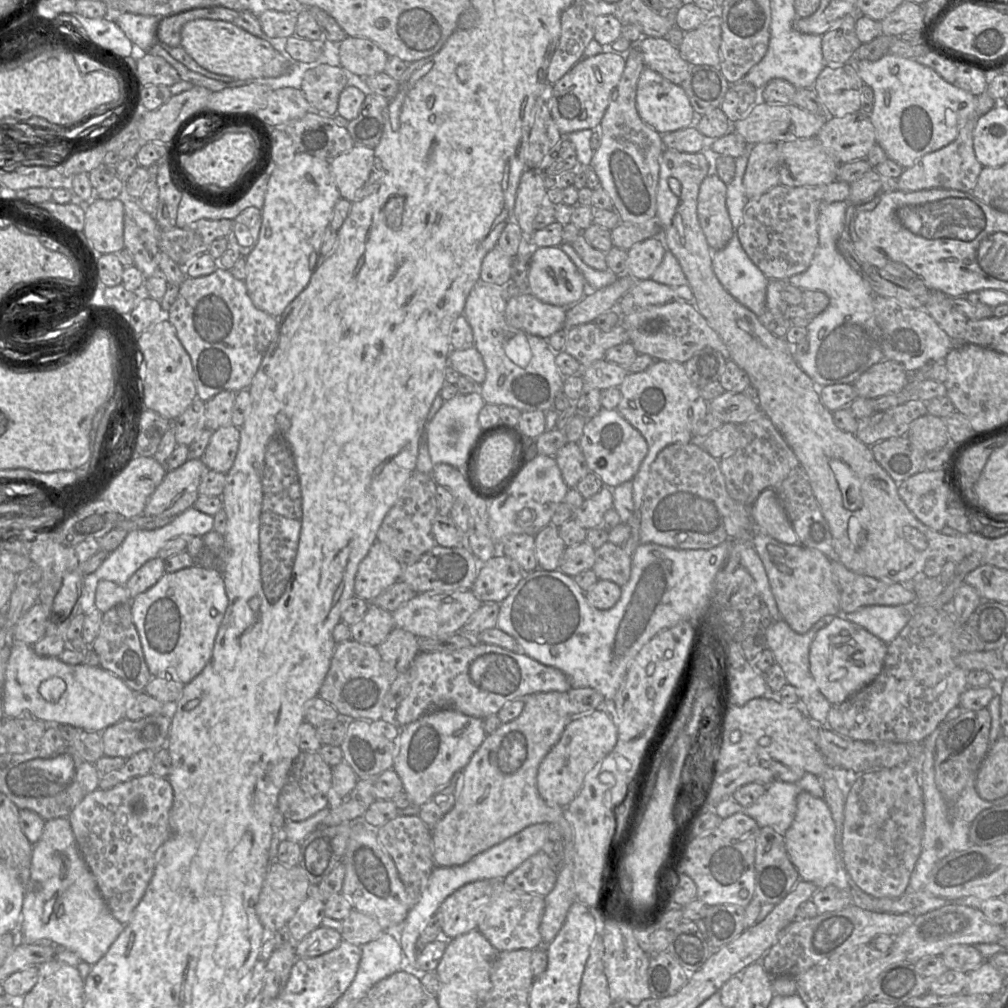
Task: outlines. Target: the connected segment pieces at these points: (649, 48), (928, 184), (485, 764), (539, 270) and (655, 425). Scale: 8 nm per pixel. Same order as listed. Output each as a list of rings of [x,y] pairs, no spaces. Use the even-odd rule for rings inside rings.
[[[643,37],[637,46],[646,67],[674,84],[680,85],[687,78],[690,64],[665,37]]]
[[[988,93],[977,97],[977,107],[973,111],[972,119],[960,130],[957,138],[948,145],[925,154],[912,167],[903,169],[898,180],[898,190],[914,192],[925,189],[947,189],[961,192],[972,192],[977,183],[983,166],[977,160],[973,149],[973,130],[976,120],[994,108],[997,103]]]
[[[541,692],[527,697],[524,708],[516,719],[501,724],[493,733],[486,735],[483,743],[461,771],[463,780],[457,783],[454,807],[432,829],[433,859],[436,867],[450,867],[467,863],[474,856],[503,842],[530,825],[556,823],[561,827],[564,865],[558,872],[554,888],[544,897],[545,909],[540,924],[543,945],[547,945],[556,937],[563,926],[570,906],[577,900],[573,881],[575,846],[572,826],[566,818],[565,808],[546,802],[537,789],[539,766],[559,741],[571,718],[567,692]]]
[[[560,247],[532,248],[528,273],[529,291],[542,302],[569,308],[588,294],[589,286],[581,272]]]
[[[656,360],[645,371],[628,373],[619,388],[621,400],[617,411],[641,433],[648,444],[647,455],[632,479],[634,506],[636,511],[640,511],[651,464],[658,453],[676,442],[701,444],[703,439],[697,437],[697,425],[709,412],[709,403],[687,376],[684,364],[677,361]]]

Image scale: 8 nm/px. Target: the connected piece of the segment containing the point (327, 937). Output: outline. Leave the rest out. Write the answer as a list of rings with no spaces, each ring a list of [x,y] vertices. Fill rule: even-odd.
[[[320,926],[295,943],[295,953],[298,958],[320,956],[335,949],[341,941],[341,933],[337,930]]]

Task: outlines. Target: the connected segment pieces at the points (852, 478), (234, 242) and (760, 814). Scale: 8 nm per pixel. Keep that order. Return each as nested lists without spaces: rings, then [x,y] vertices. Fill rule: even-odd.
[[[664,149],[660,158],[656,195],[656,220],[659,236],[666,248],[679,261],[694,295],[694,306],[709,326],[720,336],[729,351],[729,357],[750,378],[758,391],[760,412],[767,416],[795,453],[805,470],[813,494],[829,525],[833,538],[833,555],[849,570],[878,579],[910,583],[923,574],[926,560],[931,555],[944,555],[956,563],[972,551],[965,537],[949,536],[934,531],[919,521],[908,509],[897,492],[898,483],[875,460],[871,448],[855,434],[839,429],[833,421],[833,412],[821,402],[819,388],[801,369],[793,356],[793,347],[784,339],[772,334],[761,318],[737,301],[720,283],[712,267],[712,252],[700,225],[697,214],[699,187],[710,172],[709,163],[702,152],[688,153]]]
[[[256,207],[243,210],[232,223],[228,234],[228,248],[246,257],[256,246],[262,224],[262,211]]]
[[[806,773],[796,782],[788,783],[783,781],[773,781],[766,786],[765,792],[750,806],[742,806],[731,797],[723,799],[713,809],[719,818],[724,819],[735,813],[743,813],[753,818],[759,828],[770,826],[777,833],[784,836],[796,813],[796,797],[799,793],[806,791],[815,797],[823,799],[824,789],[822,779],[812,773]]]

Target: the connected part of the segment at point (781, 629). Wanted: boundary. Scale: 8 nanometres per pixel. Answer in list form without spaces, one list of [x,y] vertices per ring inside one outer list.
[[[824,617],[820,619],[804,634],[798,634],[793,631],[784,620],[773,621],[764,631],[767,648],[773,652],[775,662],[782,668],[787,683],[795,688],[800,699],[800,705],[805,710],[805,713],[807,713],[811,721],[818,726],[826,726],[827,715],[832,704],[820,692],[810,672],[809,651],[817,632],[825,627],[831,619],[832,617]]]

